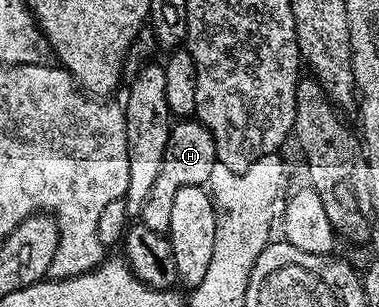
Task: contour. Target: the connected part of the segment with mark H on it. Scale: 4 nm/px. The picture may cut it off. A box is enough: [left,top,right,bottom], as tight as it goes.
[141,120,216,234]

